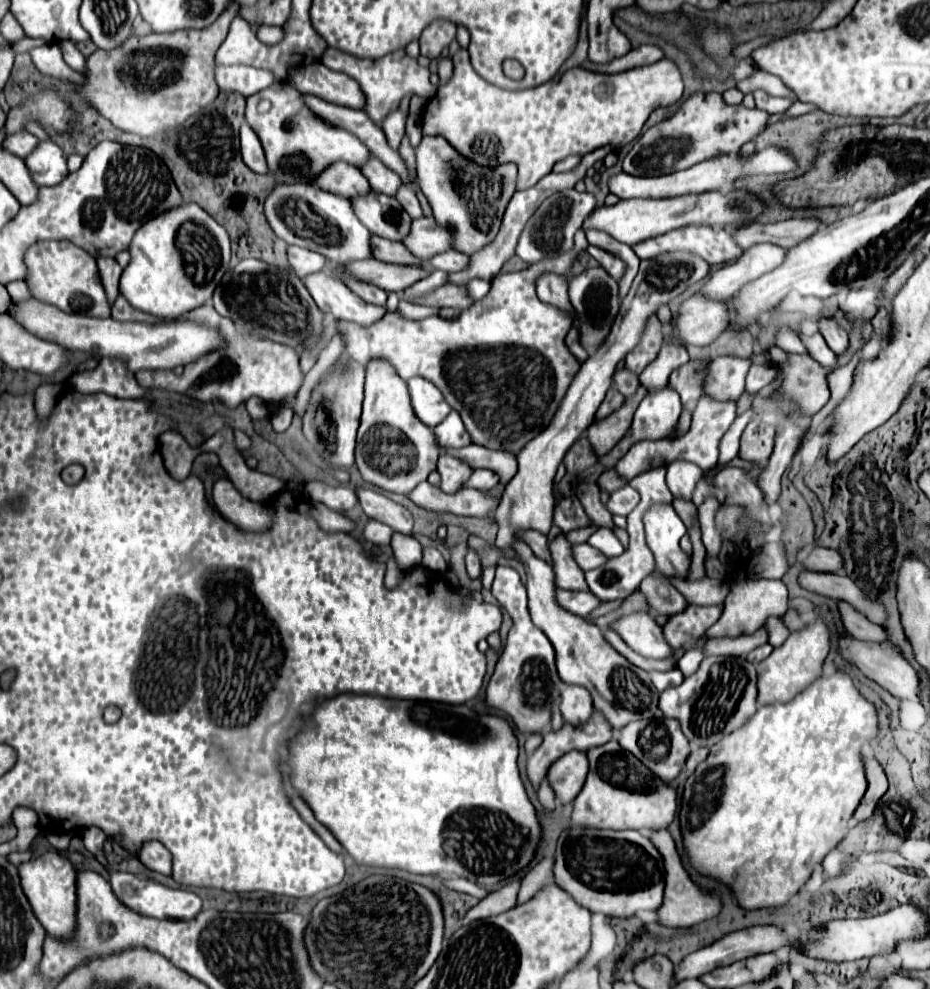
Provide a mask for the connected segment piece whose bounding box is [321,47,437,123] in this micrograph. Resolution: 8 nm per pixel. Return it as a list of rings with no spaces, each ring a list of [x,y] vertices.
[[[329,47],[325,51],[321,63],[325,67],[333,69],[333,71],[341,71],[341,73],[353,77],[361,85],[361,89],[363,89],[363,93],[367,97],[365,111],[375,123],[381,123],[385,113],[395,111],[399,101],[407,93],[419,95],[428,100],[434,97],[437,92],[437,87],[429,83],[429,69],[421,67],[417,63],[417,59],[411,59],[403,49],[399,49],[395,53],[389,53],[389,55],[381,57],[381,59],[359,59],[359,57],[353,57],[353,55],[347,55],[347,53],[339,51],[339,49]]]

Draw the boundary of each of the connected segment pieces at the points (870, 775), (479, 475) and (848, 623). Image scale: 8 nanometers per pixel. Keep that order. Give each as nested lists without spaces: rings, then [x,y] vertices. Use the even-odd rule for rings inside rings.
[[[863,757],[863,767],[865,767],[865,777],[867,777],[867,791],[855,809],[855,821],[865,821],[873,815],[873,809],[877,807],[879,799],[887,791],[887,777],[875,757]]]
[[[475,469],[465,487],[485,491],[485,489],[493,489],[497,483],[499,483],[499,477],[495,477],[495,471],[491,471],[491,469]]]
[[[839,601],[837,603],[839,613],[841,613],[841,621],[843,627],[847,629],[847,633],[855,639],[861,641],[887,641],[887,635],[883,633],[883,629],[871,621],[867,621],[867,617],[863,617],[863,613],[859,613],[853,605],[847,605],[847,601]]]

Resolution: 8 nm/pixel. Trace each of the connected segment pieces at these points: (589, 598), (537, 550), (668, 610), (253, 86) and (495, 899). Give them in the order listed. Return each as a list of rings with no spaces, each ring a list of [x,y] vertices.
[[[557,589],[557,601],[561,607],[565,607],[567,611],[579,617],[587,617],[595,607],[603,603],[591,591],[579,593],[579,591],[563,591],[563,589]]]
[[[523,531],[523,533],[519,533],[519,537],[521,537],[525,543],[529,543],[529,547],[533,549],[533,553],[535,553],[539,559],[543,559],[543,561],[547,561],[547,563],[553,565],[551,553],[549,553],[549,547],[547,547],[547,537],[545,537],[545,535],[541,535],[541,533],[537,533],[537,531]]]
[[[655,573],[645,577],[639,589],[645,593],[649,607],[653,609],[653,615],[671,617],[675,613],[681,613],[687,607],[687,599],[671,585],[671,581]]]
[[[217,65],[215,77],[217,77],[217,83],[221,89],[231,89],[245,97],[275,83],[273,73],[255,69],[255,67],[245,67],[245,65],[229,65],[229,67]]]
[[[513,881],[493,893],[489,893],[483,901],[479,901],[471,911],[467,911],[465,919],[467,921],[477,921],[477,919],[487,919],[497,913],[503,913],[511,907],[515,907],[515,897],[519,891],[519,881]]]

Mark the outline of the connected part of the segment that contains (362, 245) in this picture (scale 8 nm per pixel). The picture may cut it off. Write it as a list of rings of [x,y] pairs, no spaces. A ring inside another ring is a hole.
[[[279,183],[265,197],[265,217],[273,233],[289,245],[307,247],[315,253],[325,255],[333,263],[349,263],[357,259],[369,259],[371,255],[371,233],[357,219],[351,203],[345,197],[327,193],[309,183]]]

